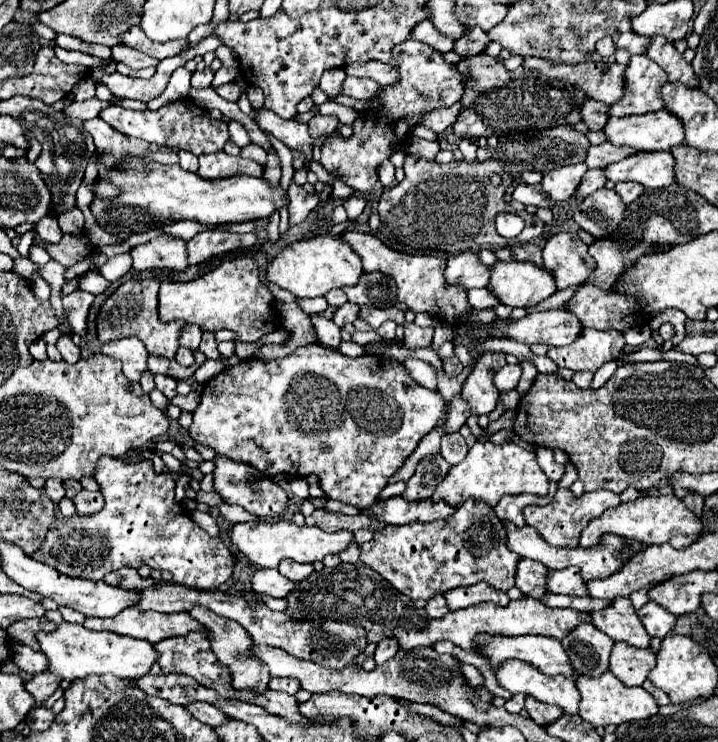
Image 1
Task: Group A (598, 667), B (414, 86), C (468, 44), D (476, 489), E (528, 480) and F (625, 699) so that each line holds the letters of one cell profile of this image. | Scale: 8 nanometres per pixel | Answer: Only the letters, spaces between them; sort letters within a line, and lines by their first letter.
A
B
C
D E
F

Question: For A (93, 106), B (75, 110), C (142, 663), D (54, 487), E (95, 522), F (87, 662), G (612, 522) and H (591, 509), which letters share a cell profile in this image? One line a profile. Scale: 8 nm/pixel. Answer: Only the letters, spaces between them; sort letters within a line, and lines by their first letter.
A B
C F
D
E
G
H

